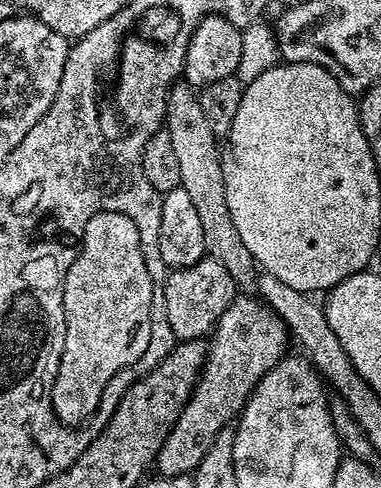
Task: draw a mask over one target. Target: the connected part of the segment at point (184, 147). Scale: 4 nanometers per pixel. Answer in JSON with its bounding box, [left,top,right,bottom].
[164,82,260,293]

